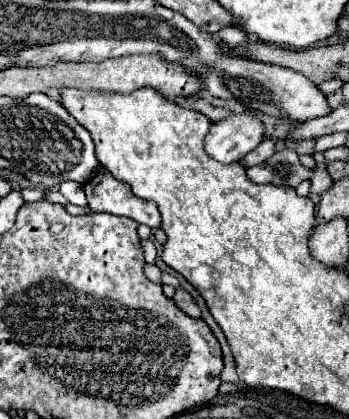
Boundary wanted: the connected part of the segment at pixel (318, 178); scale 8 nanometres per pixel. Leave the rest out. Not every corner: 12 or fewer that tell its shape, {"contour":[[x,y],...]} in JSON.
{"contour":[[325,160],[316,162],[311,175],[311,193],[321,195],[331,189],[333,181]]}

